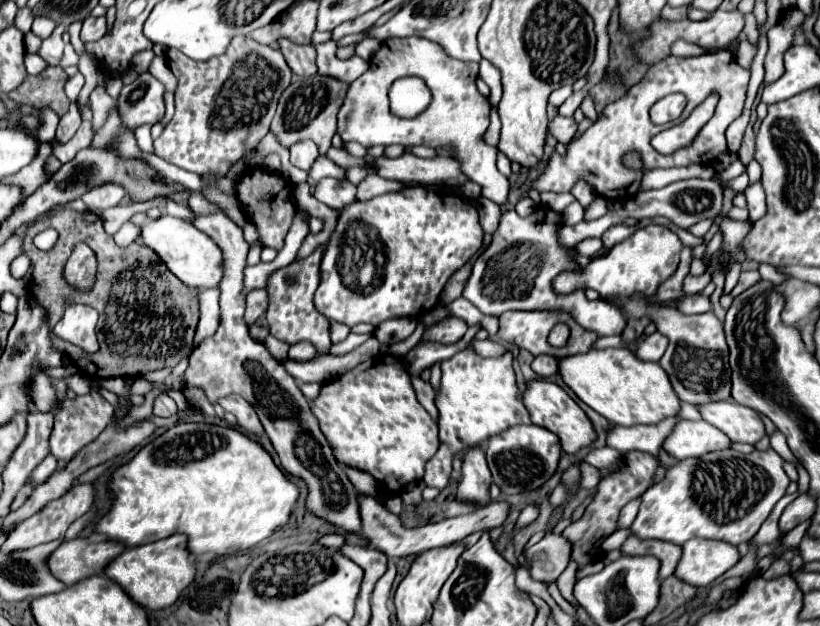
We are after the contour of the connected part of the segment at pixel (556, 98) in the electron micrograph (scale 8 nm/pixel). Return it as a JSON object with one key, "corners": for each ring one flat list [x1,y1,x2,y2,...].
{"corners":[[562,86,562,88,558,88,558,90,554,90,554,92,550,94,550,104,558,108,570,94,572,94,572,88,570,88,570,86]]}

